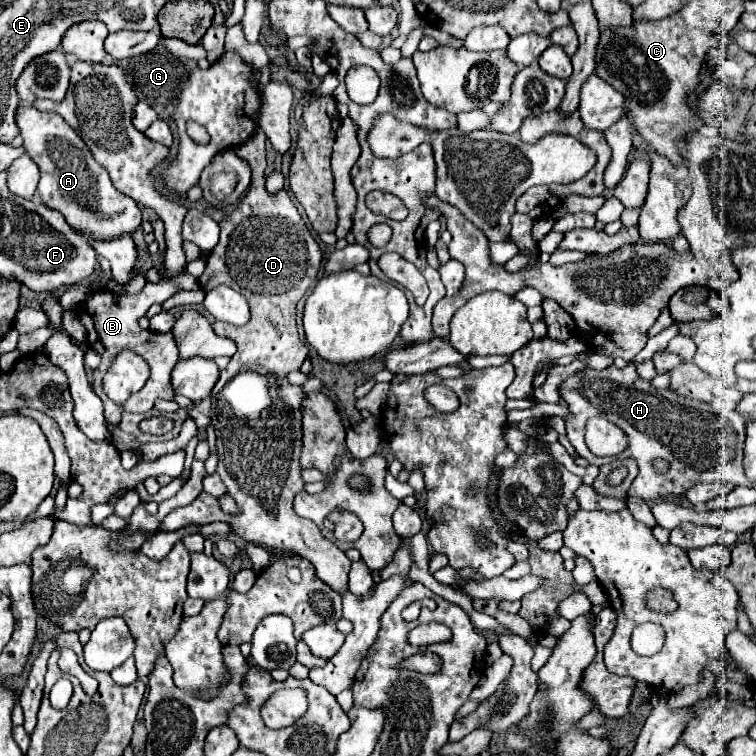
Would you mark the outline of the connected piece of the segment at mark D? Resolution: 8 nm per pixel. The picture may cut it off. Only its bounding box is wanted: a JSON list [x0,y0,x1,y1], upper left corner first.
[116,126,350,594]

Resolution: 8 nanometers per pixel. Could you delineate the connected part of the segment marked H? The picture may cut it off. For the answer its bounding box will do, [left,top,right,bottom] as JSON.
[558,362,752,502]

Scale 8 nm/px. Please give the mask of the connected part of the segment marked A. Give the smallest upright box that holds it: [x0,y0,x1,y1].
[16,104,142,240]

